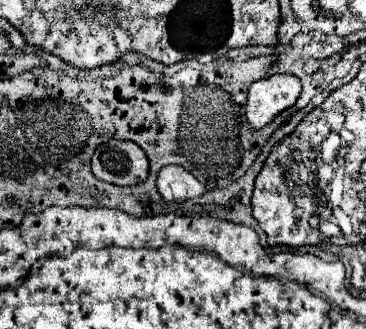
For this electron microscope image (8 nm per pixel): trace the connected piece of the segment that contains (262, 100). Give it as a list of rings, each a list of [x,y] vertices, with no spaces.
[[[275,74],[257,80],[249,88],[247,98],[247,118],[251,126],[263,128],[279,112],[293,106],[301,94],[301,80],[293,74]]]

